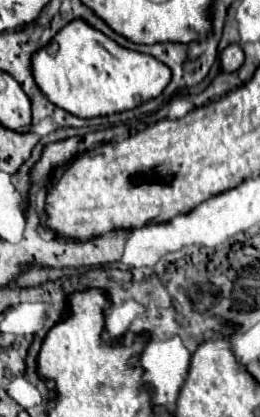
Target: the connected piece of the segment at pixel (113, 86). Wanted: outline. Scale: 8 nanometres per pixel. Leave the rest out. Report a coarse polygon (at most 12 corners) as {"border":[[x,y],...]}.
{"border":[[73,18],[31,56],[55,106],[109,116],[157,98],[171,70]]}

